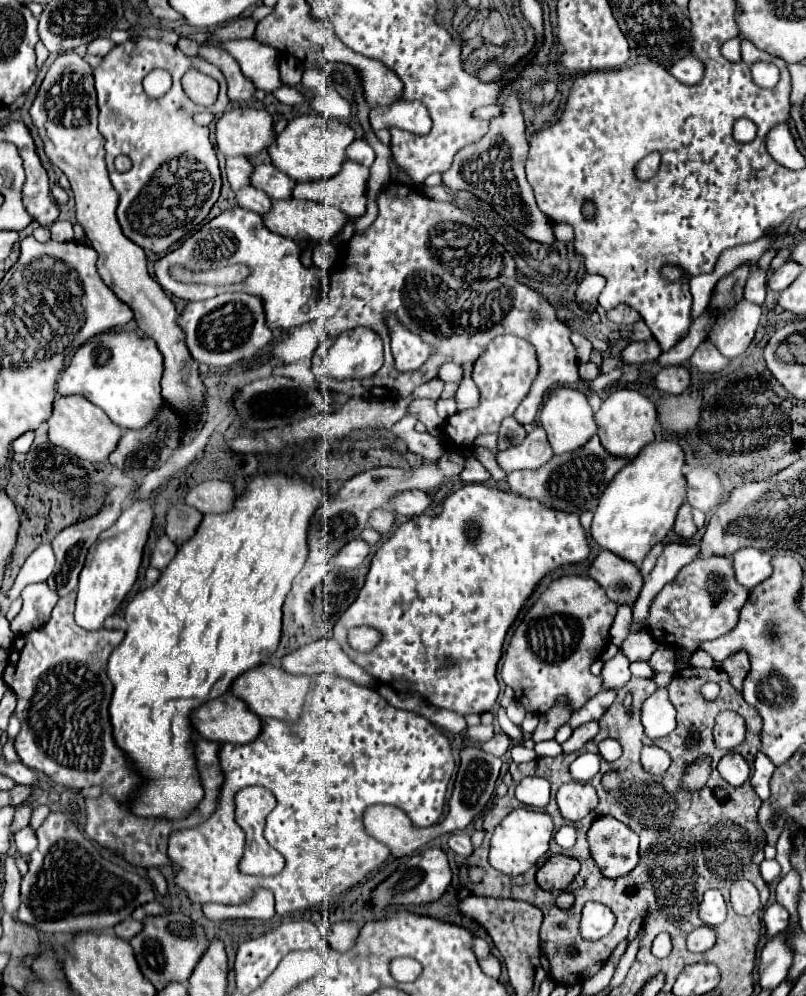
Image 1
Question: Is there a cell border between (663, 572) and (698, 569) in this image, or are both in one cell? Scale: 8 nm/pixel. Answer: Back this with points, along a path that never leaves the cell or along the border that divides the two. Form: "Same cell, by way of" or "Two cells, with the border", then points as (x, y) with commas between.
Two cells, with the border (633, 620), (646, 620), (650, 603), (663, 589), (663, 586), (673, 581), (684, 565), (701, 557)

